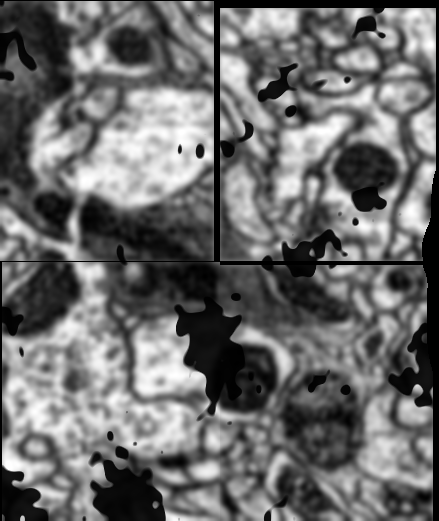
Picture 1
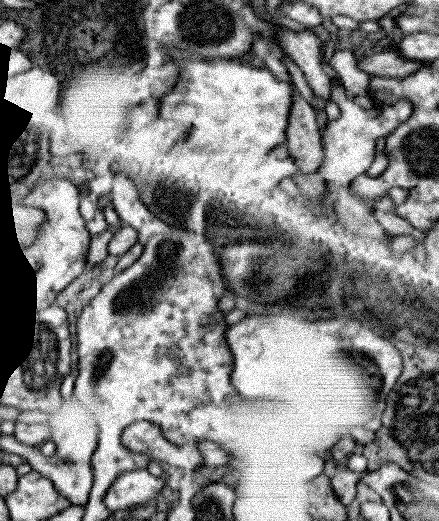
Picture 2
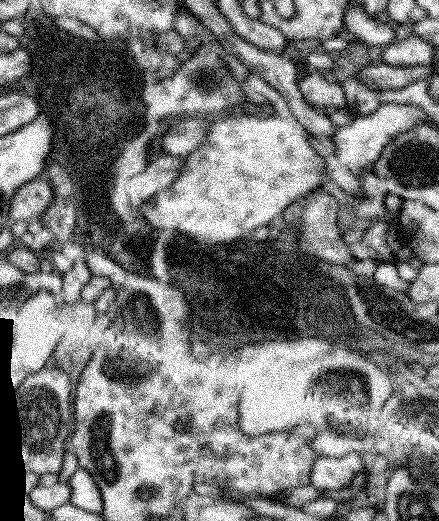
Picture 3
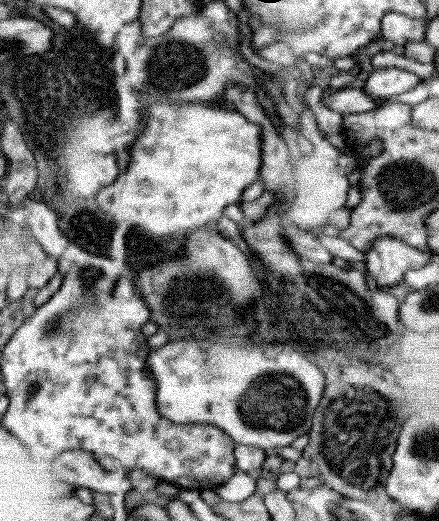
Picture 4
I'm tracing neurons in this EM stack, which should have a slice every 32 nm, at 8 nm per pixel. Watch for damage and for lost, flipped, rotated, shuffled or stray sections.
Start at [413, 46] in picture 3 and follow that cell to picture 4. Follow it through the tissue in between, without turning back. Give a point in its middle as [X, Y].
[382, 84]

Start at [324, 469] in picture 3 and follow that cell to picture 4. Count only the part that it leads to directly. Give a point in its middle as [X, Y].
[252, 458]

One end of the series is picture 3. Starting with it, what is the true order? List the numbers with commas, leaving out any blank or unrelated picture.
3, 1, 2, 4

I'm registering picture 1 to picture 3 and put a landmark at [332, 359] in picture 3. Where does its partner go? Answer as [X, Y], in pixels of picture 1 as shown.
[241, 333]

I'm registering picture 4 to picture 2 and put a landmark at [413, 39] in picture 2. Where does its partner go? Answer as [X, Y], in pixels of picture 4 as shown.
[384, 74]

